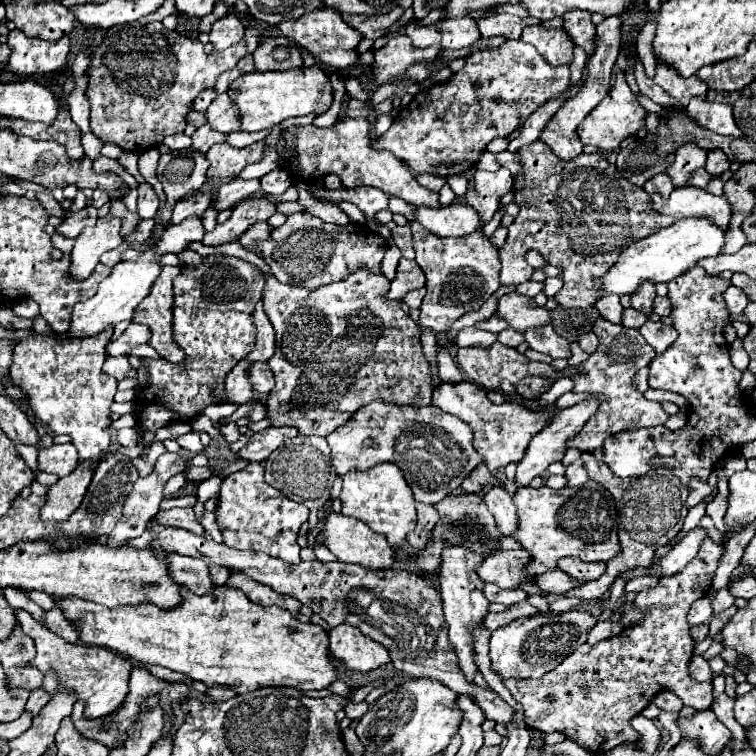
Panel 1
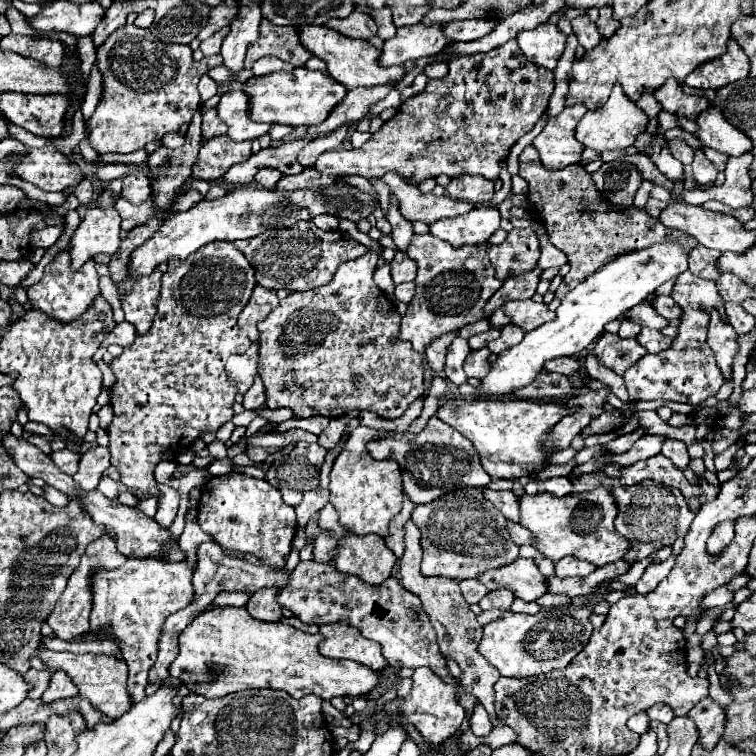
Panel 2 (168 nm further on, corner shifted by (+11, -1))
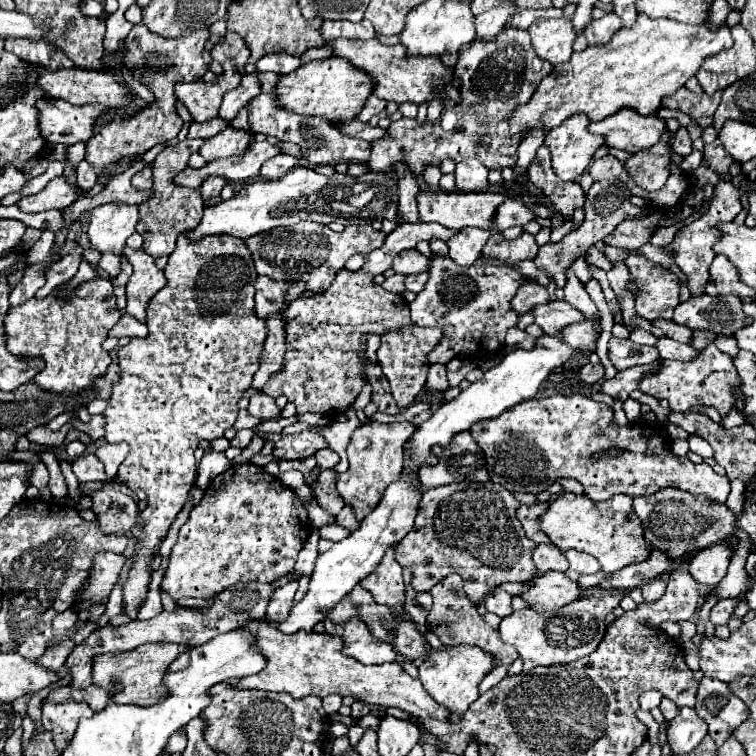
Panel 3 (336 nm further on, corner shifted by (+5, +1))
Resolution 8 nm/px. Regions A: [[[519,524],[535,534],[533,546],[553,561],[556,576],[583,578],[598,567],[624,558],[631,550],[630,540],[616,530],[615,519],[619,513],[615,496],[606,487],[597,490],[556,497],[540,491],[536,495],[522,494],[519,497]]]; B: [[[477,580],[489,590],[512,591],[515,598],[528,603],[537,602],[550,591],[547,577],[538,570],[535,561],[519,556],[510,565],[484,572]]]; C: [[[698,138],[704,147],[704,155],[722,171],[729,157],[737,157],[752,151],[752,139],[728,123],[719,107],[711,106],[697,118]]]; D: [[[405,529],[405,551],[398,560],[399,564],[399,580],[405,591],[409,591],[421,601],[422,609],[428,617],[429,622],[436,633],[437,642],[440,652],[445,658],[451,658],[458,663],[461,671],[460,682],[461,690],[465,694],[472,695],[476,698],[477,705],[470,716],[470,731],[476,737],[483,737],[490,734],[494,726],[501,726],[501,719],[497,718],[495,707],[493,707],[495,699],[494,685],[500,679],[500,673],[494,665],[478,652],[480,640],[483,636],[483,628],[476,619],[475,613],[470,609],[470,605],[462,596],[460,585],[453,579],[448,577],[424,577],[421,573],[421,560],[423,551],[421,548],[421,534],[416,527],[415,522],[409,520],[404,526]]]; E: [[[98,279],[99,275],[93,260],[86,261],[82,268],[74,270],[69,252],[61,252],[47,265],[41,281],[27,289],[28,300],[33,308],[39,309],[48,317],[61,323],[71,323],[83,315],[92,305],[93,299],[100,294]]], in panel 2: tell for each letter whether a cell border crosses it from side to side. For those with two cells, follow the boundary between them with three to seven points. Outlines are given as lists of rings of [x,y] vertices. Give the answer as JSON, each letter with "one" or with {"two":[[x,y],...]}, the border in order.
{"A":{"two":[[555,564],[563,556],[573,555],[591,562],[596,567]]},"B":"one","C":{"two":[[704,147],[710,146],[730,156]]},"D":{"two":[[477,701],[481,703],[489,716],[488,718],[494,725]]},"E":"one"}

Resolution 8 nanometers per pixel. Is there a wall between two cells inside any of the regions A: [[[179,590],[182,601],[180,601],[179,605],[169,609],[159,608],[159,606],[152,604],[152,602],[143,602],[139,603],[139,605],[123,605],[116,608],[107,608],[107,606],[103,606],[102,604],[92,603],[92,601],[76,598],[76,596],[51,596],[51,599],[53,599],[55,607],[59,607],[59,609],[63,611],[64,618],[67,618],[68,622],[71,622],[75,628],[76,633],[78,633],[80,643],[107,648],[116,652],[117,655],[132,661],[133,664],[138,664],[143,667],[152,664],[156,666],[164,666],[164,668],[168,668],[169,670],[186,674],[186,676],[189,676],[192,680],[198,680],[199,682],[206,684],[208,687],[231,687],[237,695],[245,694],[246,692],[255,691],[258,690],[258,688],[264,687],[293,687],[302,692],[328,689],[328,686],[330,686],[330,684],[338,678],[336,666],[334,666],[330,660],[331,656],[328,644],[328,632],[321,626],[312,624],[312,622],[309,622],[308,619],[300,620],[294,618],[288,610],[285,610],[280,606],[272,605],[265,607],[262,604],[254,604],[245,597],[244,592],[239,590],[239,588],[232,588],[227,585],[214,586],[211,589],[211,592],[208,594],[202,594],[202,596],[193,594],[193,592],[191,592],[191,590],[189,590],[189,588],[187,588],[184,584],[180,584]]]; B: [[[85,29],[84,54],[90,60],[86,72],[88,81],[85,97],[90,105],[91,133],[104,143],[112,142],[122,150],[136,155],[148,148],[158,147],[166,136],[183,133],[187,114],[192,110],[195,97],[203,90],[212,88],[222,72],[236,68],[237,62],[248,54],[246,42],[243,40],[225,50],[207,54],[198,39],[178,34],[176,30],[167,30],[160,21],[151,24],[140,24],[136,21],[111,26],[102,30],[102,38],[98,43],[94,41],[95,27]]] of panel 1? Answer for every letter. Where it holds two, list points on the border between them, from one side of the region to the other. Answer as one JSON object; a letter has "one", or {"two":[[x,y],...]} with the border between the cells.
{"A":"one","B":"one"}

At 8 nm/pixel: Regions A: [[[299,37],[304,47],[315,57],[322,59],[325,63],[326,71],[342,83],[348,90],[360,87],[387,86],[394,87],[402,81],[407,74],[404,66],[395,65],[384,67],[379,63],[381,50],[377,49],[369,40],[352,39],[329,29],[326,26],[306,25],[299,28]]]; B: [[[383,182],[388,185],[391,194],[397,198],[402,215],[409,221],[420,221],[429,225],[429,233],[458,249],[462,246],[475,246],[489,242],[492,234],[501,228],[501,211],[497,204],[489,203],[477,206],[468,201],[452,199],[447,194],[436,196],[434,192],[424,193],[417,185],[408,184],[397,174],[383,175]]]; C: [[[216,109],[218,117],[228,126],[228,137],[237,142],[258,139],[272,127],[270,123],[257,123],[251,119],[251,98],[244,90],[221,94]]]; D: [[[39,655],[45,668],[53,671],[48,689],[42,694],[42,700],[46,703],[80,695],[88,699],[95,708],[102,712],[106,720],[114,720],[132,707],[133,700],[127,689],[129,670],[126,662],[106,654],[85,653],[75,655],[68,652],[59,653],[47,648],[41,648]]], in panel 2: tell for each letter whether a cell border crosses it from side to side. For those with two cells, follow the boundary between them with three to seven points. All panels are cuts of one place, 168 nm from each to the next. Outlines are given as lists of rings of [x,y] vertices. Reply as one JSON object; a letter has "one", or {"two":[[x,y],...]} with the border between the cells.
{"A":"one","B":{"two":[[477,208],[458,216],[440,218],[431,226]]},"C":"one","D":{"two":[[53,671],[62,669],[69,676],[79,694]]}}

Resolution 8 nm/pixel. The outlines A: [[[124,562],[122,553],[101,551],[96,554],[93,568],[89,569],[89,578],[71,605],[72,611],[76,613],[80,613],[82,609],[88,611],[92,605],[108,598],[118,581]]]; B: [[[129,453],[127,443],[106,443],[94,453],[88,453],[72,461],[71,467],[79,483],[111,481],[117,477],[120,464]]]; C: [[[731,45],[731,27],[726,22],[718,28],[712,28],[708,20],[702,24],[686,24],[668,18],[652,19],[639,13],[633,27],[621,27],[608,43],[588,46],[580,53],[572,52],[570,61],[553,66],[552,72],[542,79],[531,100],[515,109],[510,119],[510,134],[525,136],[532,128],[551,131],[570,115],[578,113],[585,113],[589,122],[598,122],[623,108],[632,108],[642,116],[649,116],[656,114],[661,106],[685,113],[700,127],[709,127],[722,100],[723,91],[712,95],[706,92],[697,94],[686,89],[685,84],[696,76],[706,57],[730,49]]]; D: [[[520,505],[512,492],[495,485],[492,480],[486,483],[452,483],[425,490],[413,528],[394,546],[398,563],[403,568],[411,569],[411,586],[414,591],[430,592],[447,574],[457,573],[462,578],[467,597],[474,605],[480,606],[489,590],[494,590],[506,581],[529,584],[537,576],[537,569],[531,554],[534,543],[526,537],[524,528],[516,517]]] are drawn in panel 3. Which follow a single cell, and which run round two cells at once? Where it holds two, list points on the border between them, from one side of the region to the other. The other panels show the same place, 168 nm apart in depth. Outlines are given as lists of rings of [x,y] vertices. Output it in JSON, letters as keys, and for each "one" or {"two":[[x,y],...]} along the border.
{"A":"one","B":{"two":[[94,453],[103,465],[104,472],[109,479]]},"C":{"two":[[684,86],[681,86],[669,96],[665,96],[660,102],[661,105]]},"D":"one"}

